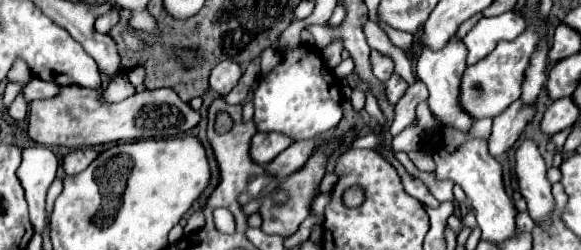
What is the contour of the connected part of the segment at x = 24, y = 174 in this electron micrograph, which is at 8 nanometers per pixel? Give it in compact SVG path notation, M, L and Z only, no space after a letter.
M33 145L23 149L23 161L17 169L17 177L25 189L31 223L37 233L47 231L45 193L55 179L57 167L59 167L59 161L51 149L43 145Z

